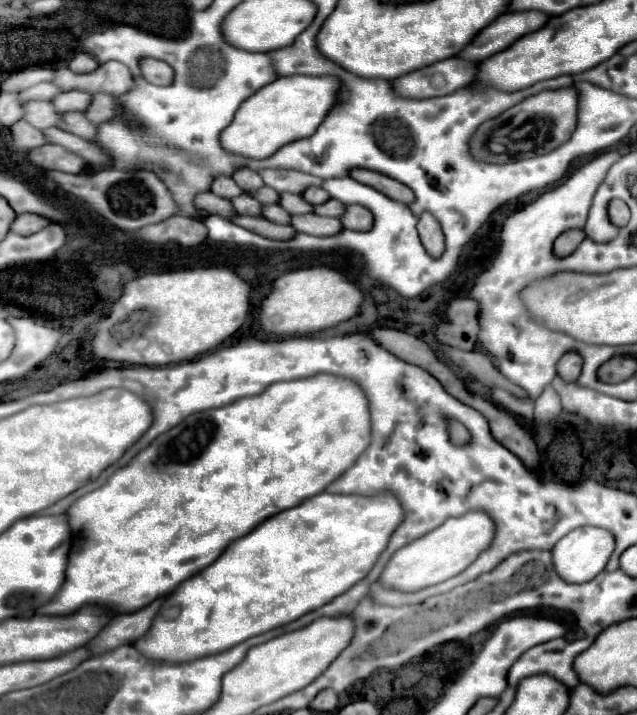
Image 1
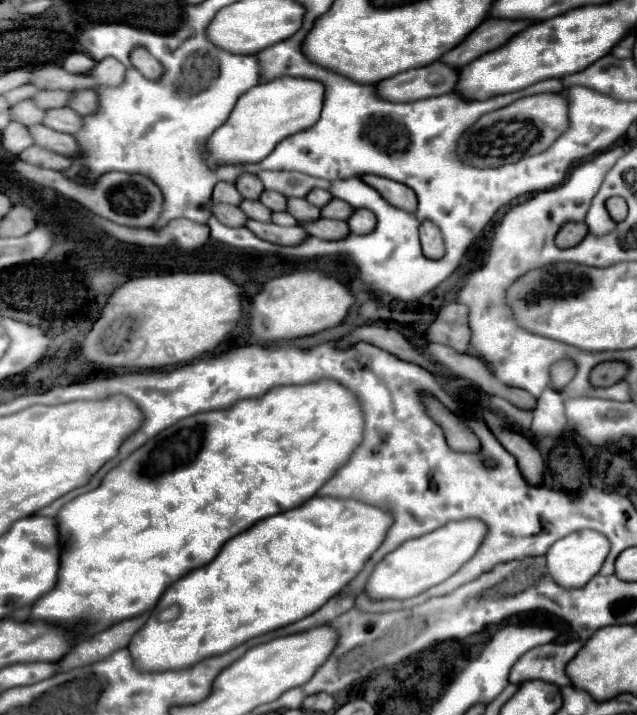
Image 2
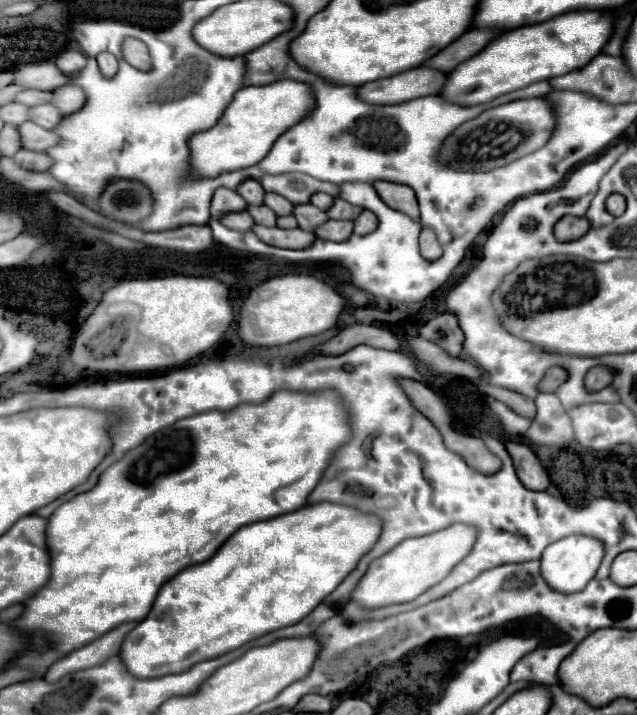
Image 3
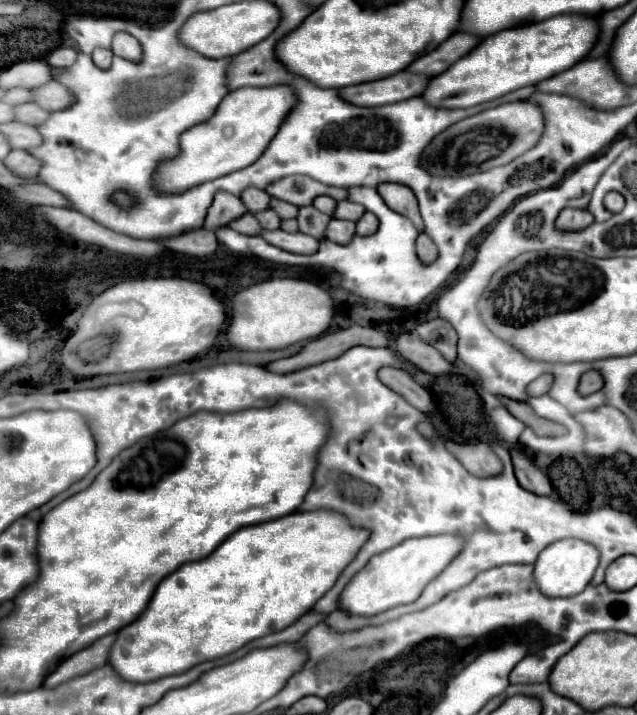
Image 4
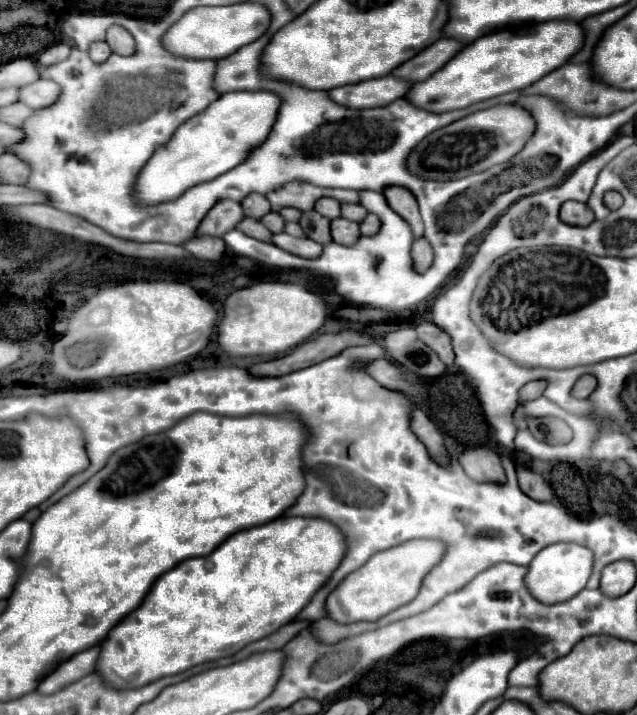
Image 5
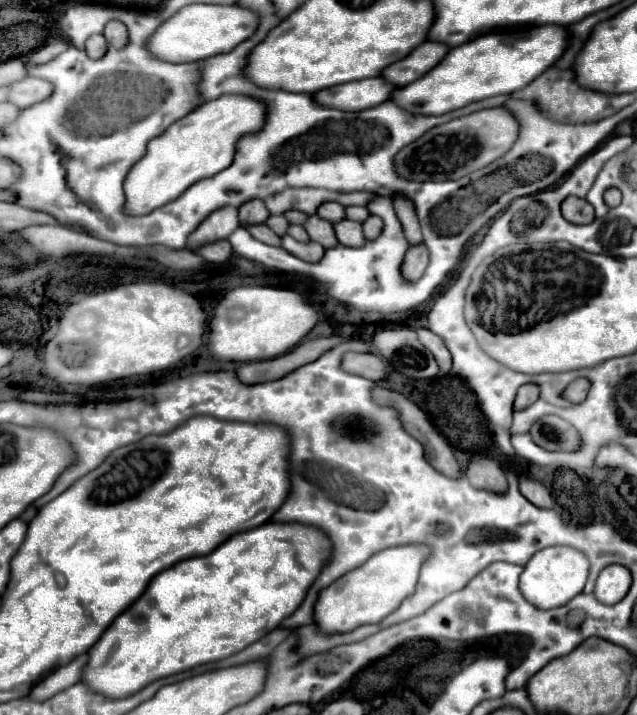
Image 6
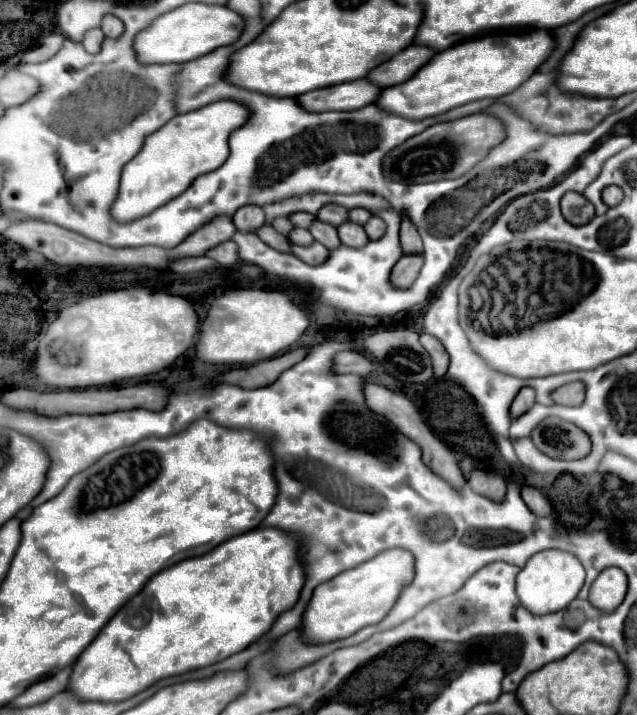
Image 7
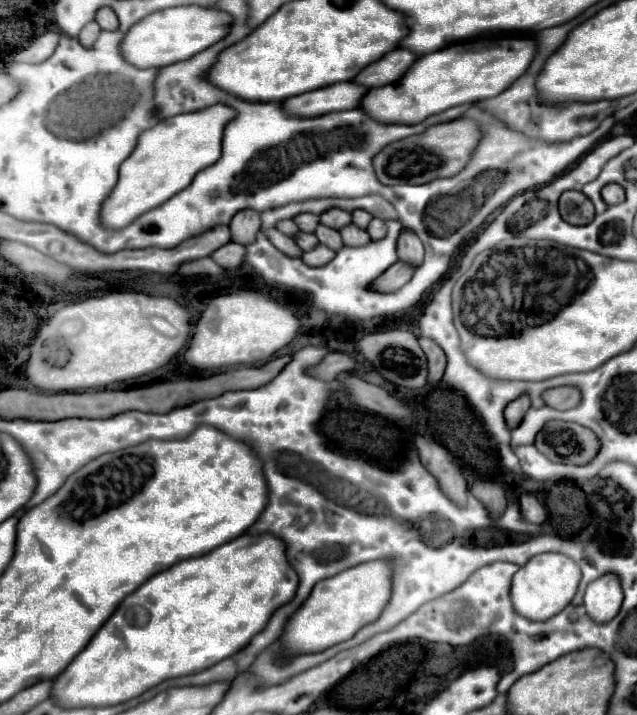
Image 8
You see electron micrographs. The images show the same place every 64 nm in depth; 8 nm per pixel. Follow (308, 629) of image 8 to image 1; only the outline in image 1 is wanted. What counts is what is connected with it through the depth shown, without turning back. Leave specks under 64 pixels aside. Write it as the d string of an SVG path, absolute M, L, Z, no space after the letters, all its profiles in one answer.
M484 510L466 512L460 518L448 518L440 528L400 548L400 552L396 552L396 556L386 564L380 580L386 588L400 588L404 592L416 592L440 584L466 570L484 550L488 550L494 534L496 524Z

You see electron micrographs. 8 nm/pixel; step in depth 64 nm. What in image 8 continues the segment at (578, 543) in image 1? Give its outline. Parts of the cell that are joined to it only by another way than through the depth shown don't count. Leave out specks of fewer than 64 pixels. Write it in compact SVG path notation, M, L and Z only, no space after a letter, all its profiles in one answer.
M546 552L546 554L538 554L534 558L530 558L516 574L512 580L512 602L518 614L522 614L528 620L548 620L552 616L556 616L560 610L564 610L580 584L582 572L580 566L564 556L564 554L556 554L556 552Z

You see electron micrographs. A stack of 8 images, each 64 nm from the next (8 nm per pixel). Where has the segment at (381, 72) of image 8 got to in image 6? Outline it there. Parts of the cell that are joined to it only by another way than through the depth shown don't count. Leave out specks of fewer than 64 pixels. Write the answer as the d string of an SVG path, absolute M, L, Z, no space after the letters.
M428 40L420 44L410 56L390 64L382 72L382 78L388 78L388 82L396 86L404 86L404 84L410 84L412 80L420 80L420 76L432 70L440 62L440 58L448 54L448 50L450 50L448 44Z

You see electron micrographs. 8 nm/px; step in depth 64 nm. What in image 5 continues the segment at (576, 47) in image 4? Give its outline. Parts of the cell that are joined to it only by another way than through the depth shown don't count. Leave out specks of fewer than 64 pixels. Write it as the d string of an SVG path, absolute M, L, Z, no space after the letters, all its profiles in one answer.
M548 20L540 24L520 26L518 30L500 30L474 40L464 46L442 70L428 80L412 86L408 100L416 100L420 108L432 108L432 112L448 112L452 108L468 108L476 102L524 90L564 66L584 46L584 28L574 20Z

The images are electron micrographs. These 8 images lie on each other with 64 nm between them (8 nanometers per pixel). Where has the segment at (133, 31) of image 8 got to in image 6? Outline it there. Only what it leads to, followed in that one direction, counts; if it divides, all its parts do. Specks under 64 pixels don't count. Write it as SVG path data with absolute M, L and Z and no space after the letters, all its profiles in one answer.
M190 4L176 16L166 20L150 38L148 48L162 60L168 62L198 62L210 56L226 54L240 42L248 40L258 30L260 18L254 10L234 6L212 6L212 4Z

